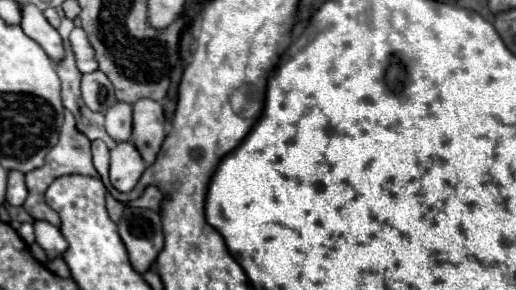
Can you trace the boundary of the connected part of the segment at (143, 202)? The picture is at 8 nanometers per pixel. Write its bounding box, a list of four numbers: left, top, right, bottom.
[131,186,161,210]

